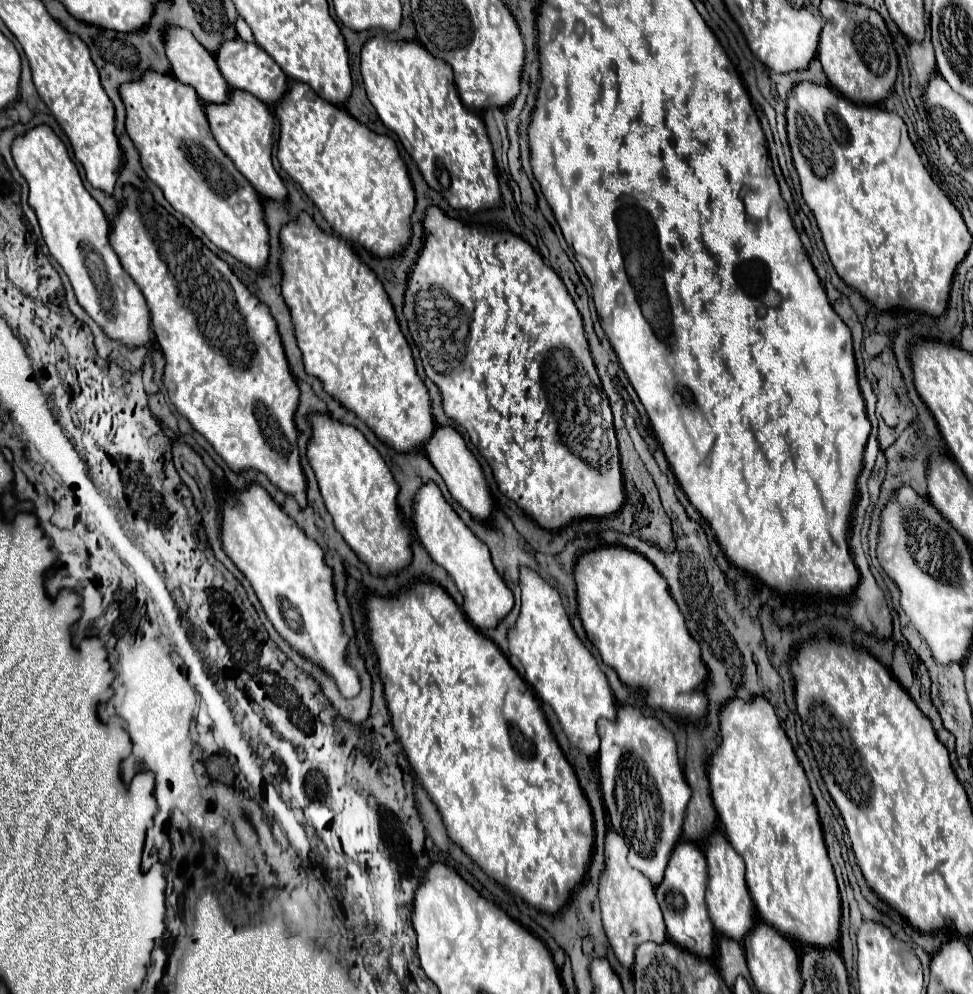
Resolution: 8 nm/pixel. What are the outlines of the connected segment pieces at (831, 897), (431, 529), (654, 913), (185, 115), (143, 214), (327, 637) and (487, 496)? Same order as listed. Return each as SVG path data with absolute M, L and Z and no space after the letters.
M754 698L750 702L728 700L726 706L722 708L722 712L720 712L720 736L722 736L722 742L720 742L718 750L712 754L710 768L708 768L710 792L712 792L714 806L718 810L720 822L724 824L724 830L726 830L726 836L728 836L730 844L744 858L746 884L748 884L748 890L750 890L750 896L754 900L754 906L756 906L756 912L758 912L760 920L764 920L766 924L778 928L778 932L782 932L786 938L790 938L790 940L794 940L798 944L814 944L816 948L832 948L832 946L836 946L838 936L840 936L840 894L838 894L834 870L832 870L826 846L824 846L824 836L822 836L822 828L820 828L820 820L818 820L818 812L816 812L816 802L814 802L814 796L810 792L804 768L802 768L800 760L796 758L796 752L794 752L788 736L780 728L778 716L776 716L772 704L768 700L764 700L764 698Z
M430 482L430 490L418 490L416 494L414 530L432 560L440 564L456 582L464 598L462 610L466 612L470 622L476 628L494 628L512 610L514 596L504 580L498 576L486 544L478 540L474 532L460 520L460 516L444 500L440 488L434 482Z
M608 824L608 834L606 834L606 870L602 872L602 878L600 878L598 896L600 896L602 922L604 922L606 936L622 966L632 968L634 952L640 942L646 942L646 940L654 940L658 944L666 942L666 928L664 928L662 912L654 896L654 886L642 872L638 872L636 868L628 864L626 842L622 840L622 836L614 832L610 824Z
M148 70L140 80L122 84L120 96L126 104L126 132L132 138L136 150L140 152L142 168L148 174L148 178L160 186L164 198L172 204L172 208L184 214L188 220L192 220L220 250L232 254L236 260L240 260L254 272L262 272L270 254L270 238L262 214L260 196L256 194L252 184L236 170L232 160L220 150L208 126L204 102L198 98L196 90L178 82L170 74Z
M128 186L124 198L126 204L112 222L110 244L148 302L152 330L166 358L164 386L170 402L212 444L230 470L258 470L284 494L294 496L300 508L306 508L306 476L300 466L298 432L294 424L298 386L270 310L248 292L222 258L208 246L204 250L200 238L190 236L188 228L174 224L178 220L158 206L150 192L138 192Z
M260 484L248 486L244 492L236 496L236 502L238 504L228 504L226 500L222 500L220 504L220 536L226 554L250 580L260 604L264 606L266 616L270 618L278 634L294 650L302 652L306 660L318 664L326 674L330 674L338 684L338 690L342 690L342 696L356 696L360 692L360 676L346 656L348 636L344 632L342 616L334 598L334 572L326 564L322 548L316 540L308 538L288 514L282 512L282 508L270 498L270 494Z
M438 426L434 430L434 434L426 440L426 454L428 454L428 460L432 462L432 466L444 478L444 482L446 482L452 498L462 508L466 508L472 514L472 518L476 518L480 522L488 522L490 516L492 516L492 508L494 508L492 494L490 494L488 484L486 484L482 466L474 458L474 454L466 448L464 438L454 428L450 428L450 426Z

